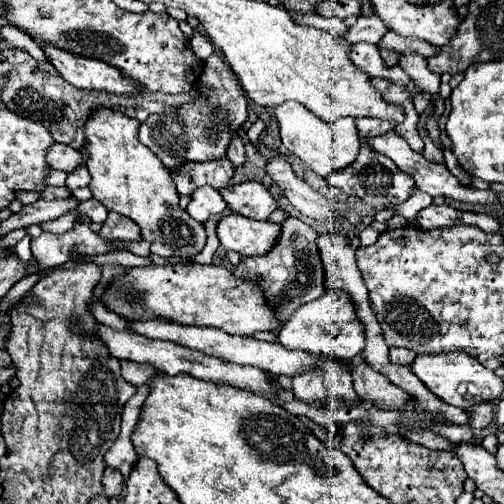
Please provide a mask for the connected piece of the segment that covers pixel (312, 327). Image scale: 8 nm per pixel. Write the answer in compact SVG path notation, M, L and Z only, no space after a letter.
M330 289L322 297L310 301L310 303L304 303L296 313L292 313L292 317L286 321L286 325L282 325L282 329L278 333L278 341L286 349L324 353L330 357L350 361L354 355L358 355L364 349L364 329L354 313L350 295L346 291Z

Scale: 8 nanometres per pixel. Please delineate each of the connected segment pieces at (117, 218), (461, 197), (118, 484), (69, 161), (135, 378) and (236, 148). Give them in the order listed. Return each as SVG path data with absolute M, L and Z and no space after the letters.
M108 213L108 219L102 223L102 229L98 231L98 235L110 243L130 245L140 239L140 227L124 215Z
M386 133L386 135L382 135L382 137L376 137L374 141L370 141L370 145L372 145L378 153L390 157L390 159L398 165L398 169L402 169L404 173L408 173L408 175L414 179L414 183L416 183L424 193L428 193L430 197L448 197L448 199L456 199L456 201L464 201L464 203L476 203L476 205L494 205L494 203L500 203L498 195L496 195L492 189L476 189L476 187L470 187L470 185L462 185L462 183L448 171L448 167L446 167L444 163L432 163L432 161L424 159L422 153L412 151L410 145L408 145L402 137L398 137L396 133Z
M106 467L102 483L104 483L104 489L106 489L106 497L116 497L122 489L122 473L118 469Z
M52 143L46 151L46 161L50 163L50 167L54 169L62 169L62 171L72 171L78 161L80 161L80 151L70 149L68 145L60 145L60 143Z
M120 361L120 365L122 365L122 377L136 387L148 383L150 377L156 375L154 365L144 365L144 363L136 363L136 361Z
M238 129L232 133L232 141L230 141L230 145L228 145L226 157L228 157L234 165L242 165L242 163L244 163L244 143L242 143L242 139L240 139Z

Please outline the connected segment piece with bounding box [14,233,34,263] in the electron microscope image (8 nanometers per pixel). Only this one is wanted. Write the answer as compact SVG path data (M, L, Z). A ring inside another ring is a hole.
M26 233L26 237L20 239L20 241L16 243L16 247L14 247L16 255L22 257L22 263L28 263L30 259L34 259L34 257L32 257L32 251L30 251L30 241L32 241L32 237Z

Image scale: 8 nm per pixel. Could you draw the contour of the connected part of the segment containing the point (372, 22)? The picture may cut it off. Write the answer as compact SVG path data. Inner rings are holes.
M370 15L370 17L358 17L356 25L350 27L346 31L346 41L348 43L360 43L360 41L366 41L366 43L378 43L382 39L382 35L386 33L386 25L382 25L382 21L378 21L378 17Z

